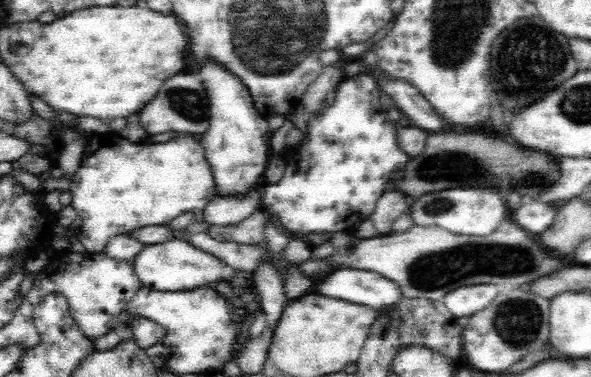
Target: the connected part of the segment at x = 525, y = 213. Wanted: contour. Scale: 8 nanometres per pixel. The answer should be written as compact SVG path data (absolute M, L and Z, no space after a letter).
M540 200L524 201L522 206L511 217L521 228L534 235L543 233L555 219L557 210Z

